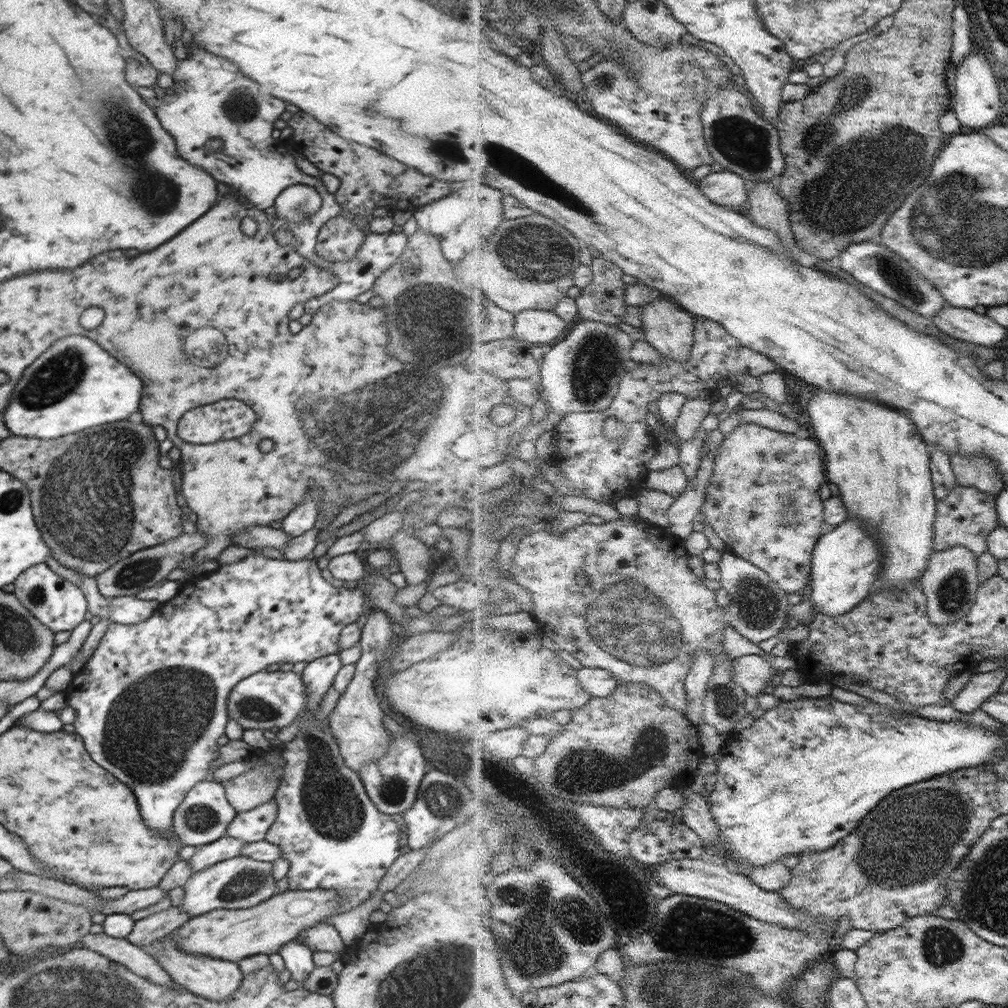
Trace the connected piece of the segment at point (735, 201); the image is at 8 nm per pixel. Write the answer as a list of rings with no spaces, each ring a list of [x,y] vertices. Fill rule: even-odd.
[[[726,168],[723,171],[711,172],[700,181],[703,191],[716,204],[736,209],[750,200],[748,183],[740,173]]]

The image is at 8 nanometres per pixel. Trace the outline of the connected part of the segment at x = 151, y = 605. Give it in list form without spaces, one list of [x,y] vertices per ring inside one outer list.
[[[136,595],[109,598],[109,617],[118,624],[138,624],[151,617],[162,604],[156,600],[138,599]]]

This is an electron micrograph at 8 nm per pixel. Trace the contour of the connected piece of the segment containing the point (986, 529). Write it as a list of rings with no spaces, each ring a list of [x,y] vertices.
[[[956,485],[944,500],[940,500],[936,515],[934,547],[940,552],[958,545],[969,548],[977,558],[988,551],[988,535],[999,525],[997,495],[984,494],[980,489]]]

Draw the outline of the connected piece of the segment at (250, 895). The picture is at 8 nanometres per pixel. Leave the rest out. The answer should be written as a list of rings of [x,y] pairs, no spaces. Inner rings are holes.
[[[238,856],[212,864],[193,873],[186,881],[183,889],[185,890],[184,900],[180,905],[182,910],[188,911],[191,918],[206,914],[211,910],[228,909],[238,910],[240,908],[250,908],[260,904],[278,892],[277,880],[272,874],[272,863],[260,862]]]

